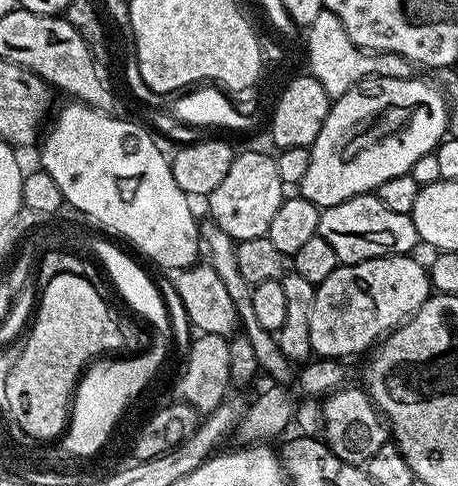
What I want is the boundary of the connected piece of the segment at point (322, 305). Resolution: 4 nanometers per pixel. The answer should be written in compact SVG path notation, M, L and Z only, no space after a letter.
M386 255L360 263L344 263L316 286L313 313L309 313L312 352L321 359L340 361L346 360L346 355L366 352L406 323L432 294L428 268L411 255Z

